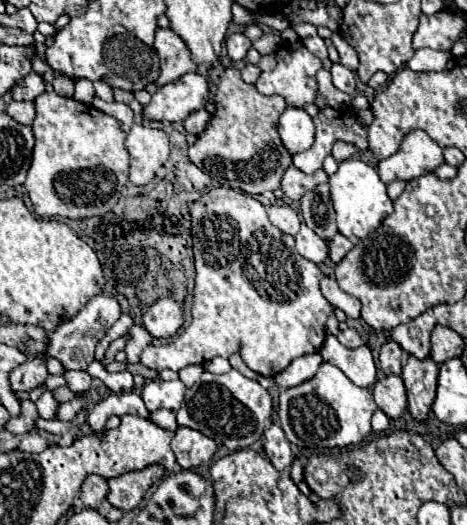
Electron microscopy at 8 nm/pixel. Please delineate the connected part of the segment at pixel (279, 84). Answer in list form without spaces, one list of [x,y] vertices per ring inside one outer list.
[[[299,40],[293,42],[293,44],[283,44],[277,50],[275,60],[277,60],[275,70],[263,72],[259,76],[259,80],[255,82],[255,88],[261,94],[279,94],[279,96],[283,96],[289,106],[303,108],[303,106],[315,102],[315,96],[317,96],[317,80],[315,80],[315,74],[321,70],[321,60],[315,58],[315,56],[311,56],[311,52],[307,52],[305,44],[299,42]]]

